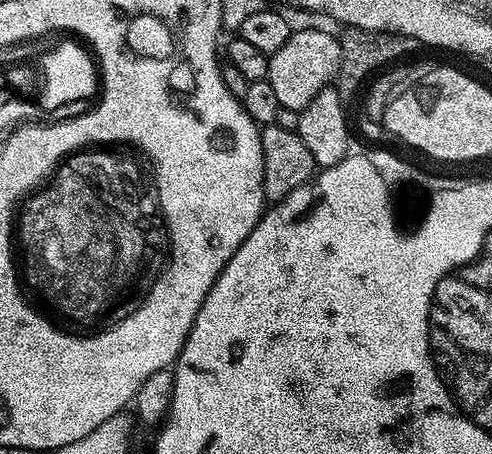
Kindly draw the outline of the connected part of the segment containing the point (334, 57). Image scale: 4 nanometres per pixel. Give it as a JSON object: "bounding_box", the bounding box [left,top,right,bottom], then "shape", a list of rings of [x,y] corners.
{"bounding_box":[266,27,340,115],"shape":[[[309,27],[306,30],[292,32],[290,39],[278,47],[278,51],[270,54],[268,59],[268,76],[266,80],[270,87],[274,87],[274,96],[278,99],[281,110],[292,112],[292,115],[299,114],[318,95],[318,91],[329,88],[336,80],[336,73],[340,70],[340,38],[334,32],[327,33],[324,27]]]}

